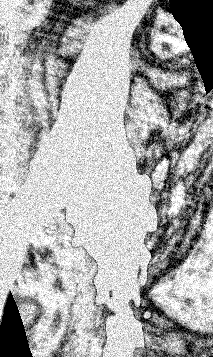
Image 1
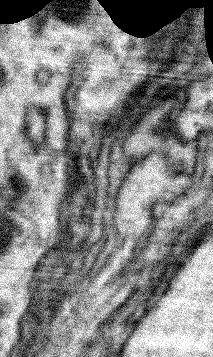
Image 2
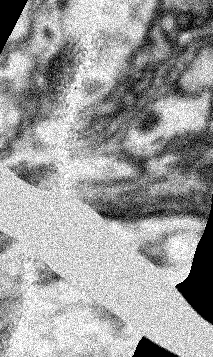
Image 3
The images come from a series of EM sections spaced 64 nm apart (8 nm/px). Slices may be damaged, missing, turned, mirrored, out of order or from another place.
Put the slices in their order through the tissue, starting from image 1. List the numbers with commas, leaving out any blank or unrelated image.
1, 2, 3

